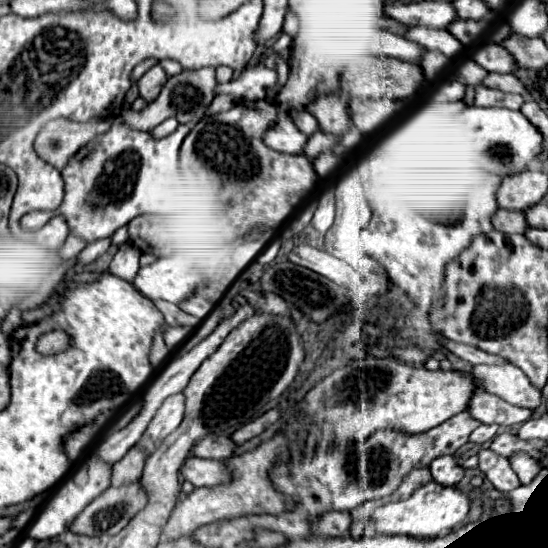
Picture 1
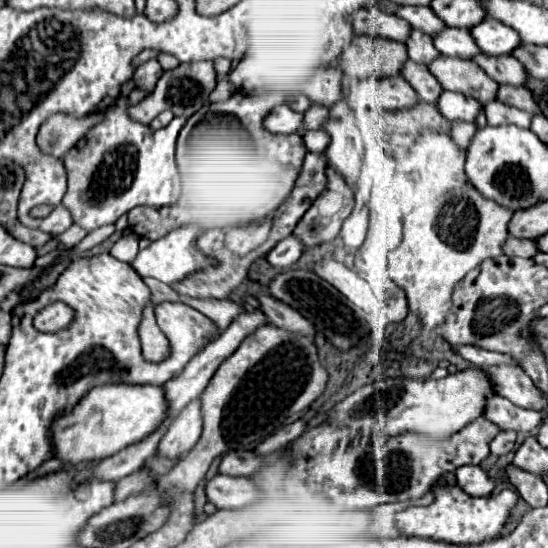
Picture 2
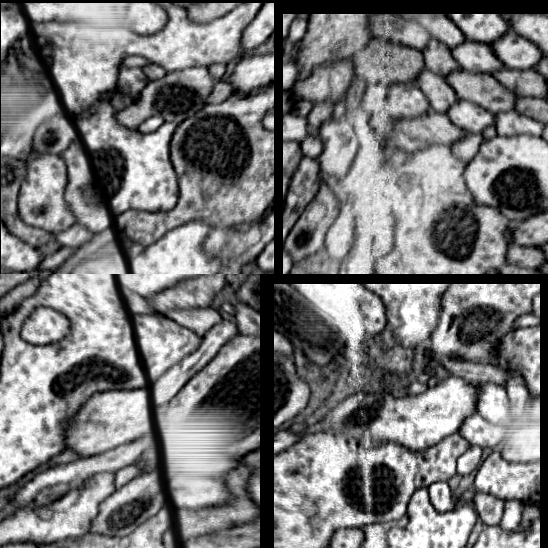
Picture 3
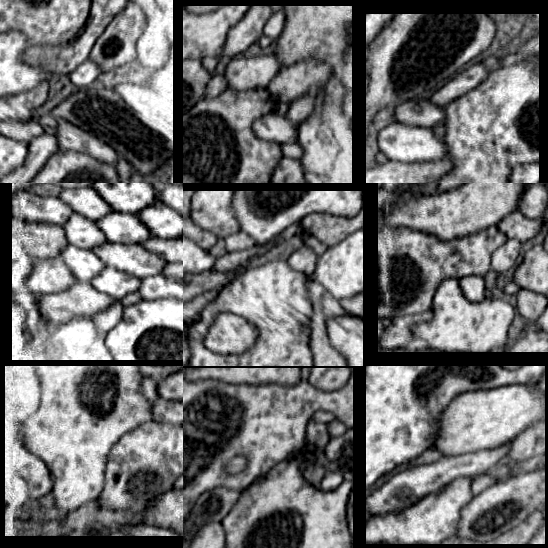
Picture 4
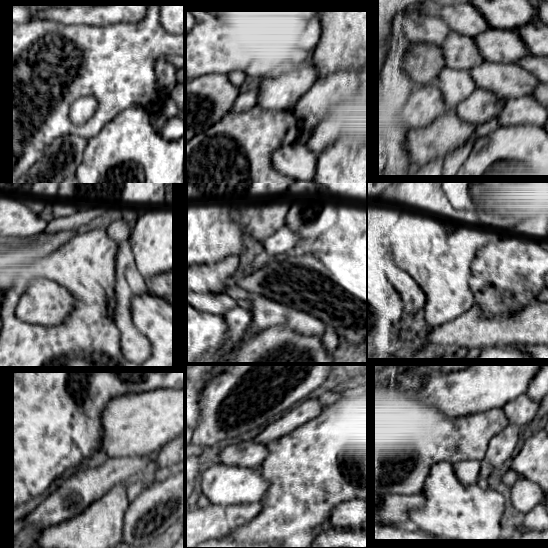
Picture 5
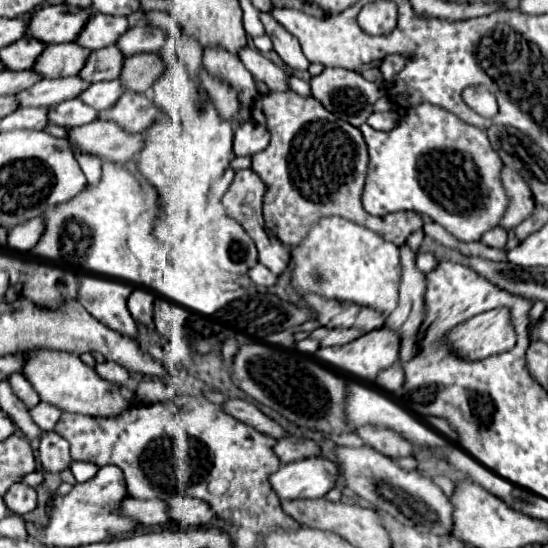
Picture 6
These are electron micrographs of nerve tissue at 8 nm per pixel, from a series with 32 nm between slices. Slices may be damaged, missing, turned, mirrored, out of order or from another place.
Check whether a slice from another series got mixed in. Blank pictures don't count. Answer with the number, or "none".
none

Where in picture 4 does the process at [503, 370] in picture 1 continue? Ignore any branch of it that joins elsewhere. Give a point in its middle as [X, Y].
[533, 204]

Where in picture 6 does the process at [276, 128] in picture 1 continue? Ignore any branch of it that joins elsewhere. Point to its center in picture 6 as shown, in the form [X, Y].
[247, 140]

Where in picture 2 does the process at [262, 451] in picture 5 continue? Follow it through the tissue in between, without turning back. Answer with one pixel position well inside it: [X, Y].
[240, 464]

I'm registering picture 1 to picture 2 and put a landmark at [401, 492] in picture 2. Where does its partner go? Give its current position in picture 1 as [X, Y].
[382, 488]

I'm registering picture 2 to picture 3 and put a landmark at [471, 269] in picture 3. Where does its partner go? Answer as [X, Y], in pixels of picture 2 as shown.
[473, 260]

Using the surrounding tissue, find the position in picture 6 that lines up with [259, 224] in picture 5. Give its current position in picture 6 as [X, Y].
[282, 259]

